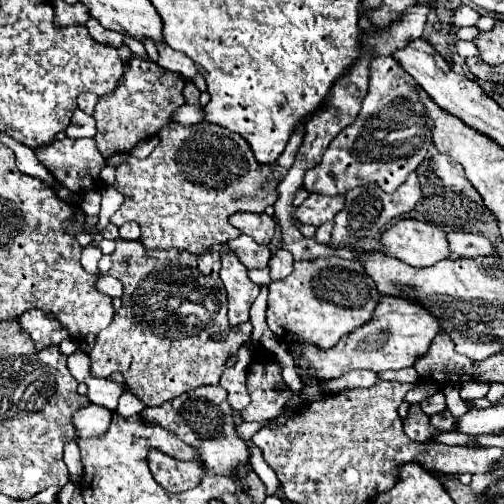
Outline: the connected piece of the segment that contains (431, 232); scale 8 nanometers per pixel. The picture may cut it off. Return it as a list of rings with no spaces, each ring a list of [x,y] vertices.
[[[401,219],[381,235],[383,251],[411,267],[429,267],[451,255],[447,233],[435,225]]]

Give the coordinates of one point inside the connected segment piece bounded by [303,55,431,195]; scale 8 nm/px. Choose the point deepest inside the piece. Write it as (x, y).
(386, 142)

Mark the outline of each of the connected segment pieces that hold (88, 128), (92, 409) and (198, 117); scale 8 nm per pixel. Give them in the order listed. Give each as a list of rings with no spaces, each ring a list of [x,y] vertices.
[[[75,109],[73,119],[69,123],[69,127],[65,129],[67,137],[73,139],[81,139],[81,137],[93,137],[95,135],[95,119],[87,113],[83,113],[81,109]]]
[[[93,403],[89,407],[77,411],[77,415],[73,415],[77,435],[83,439],[103,435],[109,429],[109,413],[111,413],[109,409],[93,405]]]
[[[183,105],[177,109],[175,121],[181,125],[193,125],[193,123],[201,123],[203,121],[203,109],[199,105]]]

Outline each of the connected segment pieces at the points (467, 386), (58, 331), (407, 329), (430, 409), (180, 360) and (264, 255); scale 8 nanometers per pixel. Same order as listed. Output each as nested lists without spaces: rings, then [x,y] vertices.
[[[467,381],[461,385],[461,399],[479,399],[485,397],[489,391],[489,383],[479,383],[479,381]]]
[[[31,309],[31,311],[25,311],[19,319],[21,319],[21,327],[25,327],[25,331],[31,333],[37,349],[59,345],[63,339],[69,337],[61,321],[57,321],[57,317],[49,311]]]
[[[389,295],[389,297],[381,297],[373,313],[373,319],[365,323],[365,327],[353,331],[353,335],[341,337],[337,347],[329,351],[315,351],[317,347],[305,347],[303,343],[295,343],[295,357],[307,353],[307,361],[311,361],[309,373],[319,379],[335,379],[353,369],[371,369],[375,373],[381,373],[385,369],[411,367],[419,357],[427,353],[437,333],[441,333],[441,323],[425,307]]]
[[[435,393],[435,395],[427,397],[427,399],[421,403],[421,409],[425,409],[427,415],[435,415],[435,413],[445,411],[445,397],[443,397],[443,393]]]
[[[117,239],[109,275],[123,283],[123,305],[115,311],[113,323],[97,335],[97,345],[89,353],[91,375],[109,377],[113,371],[123,373],[131,393],[149,407],[159,407],[203,385],[217,385],[223,371],[237,361],[237,349],[249,341],[243,339],[239,329],[229,329],[227,295],[219,269],[221,255],[217,251],[207,251],[195,259],[187,251],[145,251],[139,241]]]
[[[241,235],[237,241],[227,243],[227,245],[231,249],[237,249],[237,257],[247,267],[247,270],[263,269],[263,267],[267,267],[269,259],[271,259],[269,245],[259,245],[253,239],[249,239],[247,235]]]

